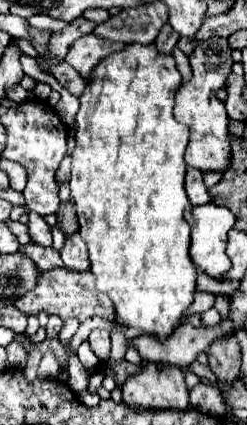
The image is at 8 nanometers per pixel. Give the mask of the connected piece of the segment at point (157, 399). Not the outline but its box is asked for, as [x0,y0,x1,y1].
[121,363,189,409]

